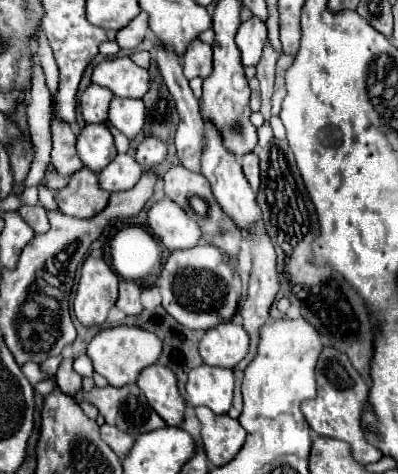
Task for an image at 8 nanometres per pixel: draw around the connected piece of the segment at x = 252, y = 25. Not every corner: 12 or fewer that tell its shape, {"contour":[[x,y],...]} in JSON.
{"contour":[[250,18],[236,32],[244,66],[258,64],[268,30]]}

